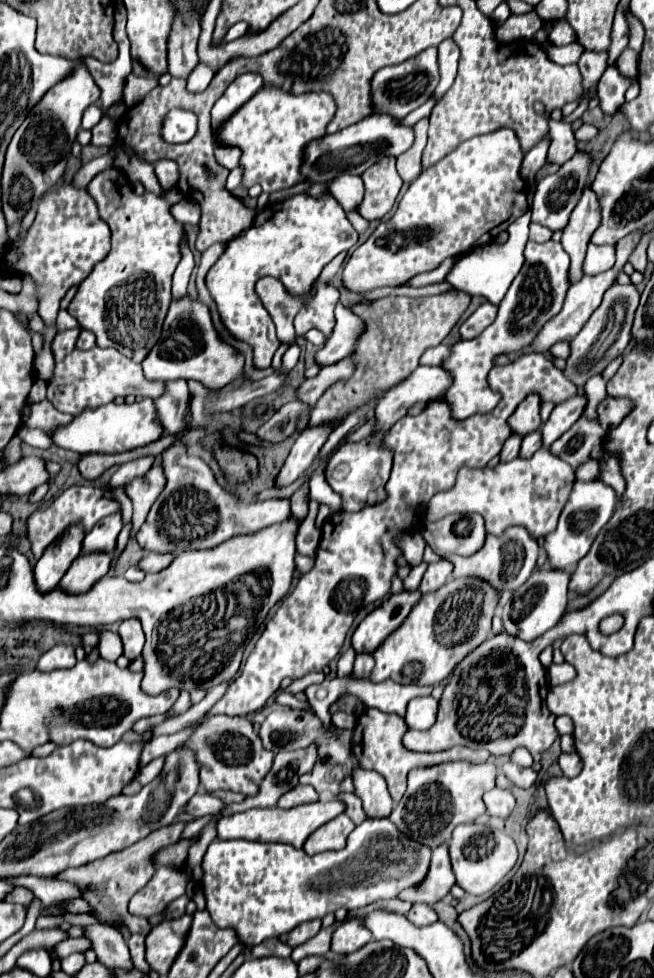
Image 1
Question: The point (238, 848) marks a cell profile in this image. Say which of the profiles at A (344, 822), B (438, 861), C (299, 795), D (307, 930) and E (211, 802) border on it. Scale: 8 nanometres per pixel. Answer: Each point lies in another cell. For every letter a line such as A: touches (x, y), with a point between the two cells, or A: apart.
A: touches (330, 850)
B: touches (423, 880)
C: apart
D: touches (298, 925)
E: apart

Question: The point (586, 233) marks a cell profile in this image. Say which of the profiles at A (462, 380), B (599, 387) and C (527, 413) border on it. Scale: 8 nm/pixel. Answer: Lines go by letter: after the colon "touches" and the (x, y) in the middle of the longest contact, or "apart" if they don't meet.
A: touches (568, 260)
B: apart
C: apart

